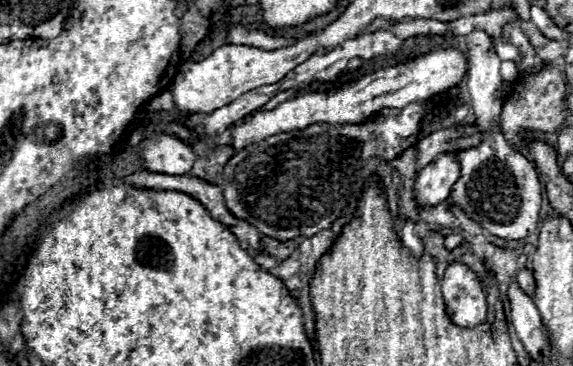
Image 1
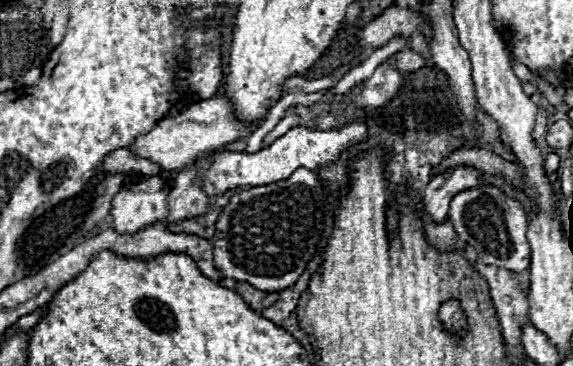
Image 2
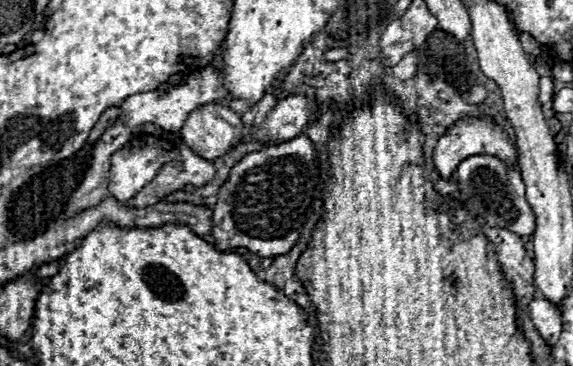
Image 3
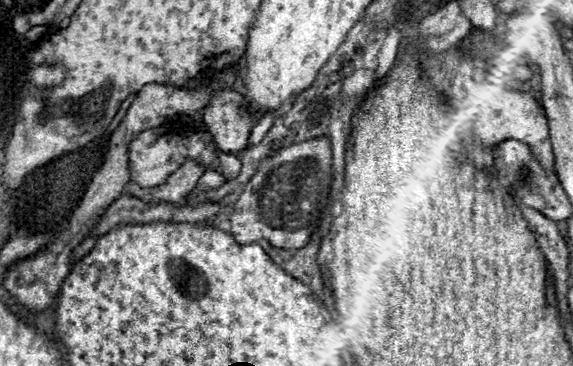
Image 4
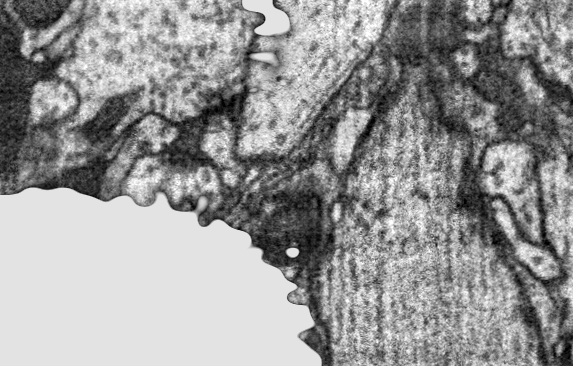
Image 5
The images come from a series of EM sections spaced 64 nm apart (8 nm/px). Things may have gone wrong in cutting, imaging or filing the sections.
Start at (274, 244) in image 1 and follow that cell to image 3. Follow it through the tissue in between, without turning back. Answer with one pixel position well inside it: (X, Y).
(258, 263)

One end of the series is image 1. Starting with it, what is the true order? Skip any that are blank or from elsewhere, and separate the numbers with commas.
1, 2, 3, 4, 5

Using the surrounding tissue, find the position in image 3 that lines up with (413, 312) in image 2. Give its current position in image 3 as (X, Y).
(414, 277)

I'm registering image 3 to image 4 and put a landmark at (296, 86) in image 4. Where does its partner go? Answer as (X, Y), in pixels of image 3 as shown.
(269, 94)

